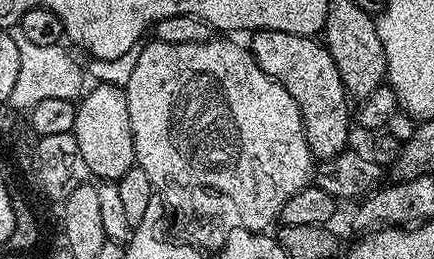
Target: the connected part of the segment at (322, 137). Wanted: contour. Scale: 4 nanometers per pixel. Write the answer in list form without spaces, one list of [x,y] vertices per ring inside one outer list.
[[[258,31],[251,36],[250,50],[256,63],[269,77],[278,81],[300,110],[304,132],[313,160],[323,161],[341,155],[349,146],[348,119],[350,123],[350,96],[344,90],[344,82],[323,42],[307,35]]]

